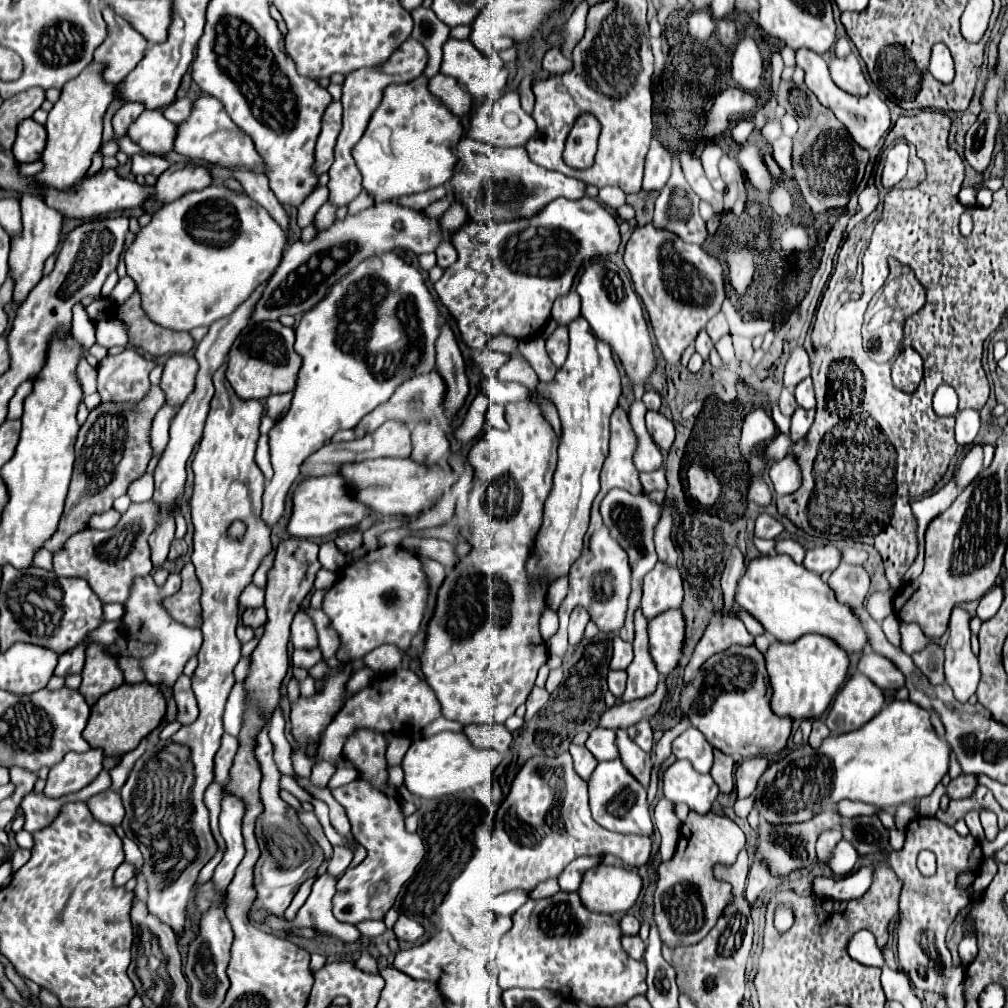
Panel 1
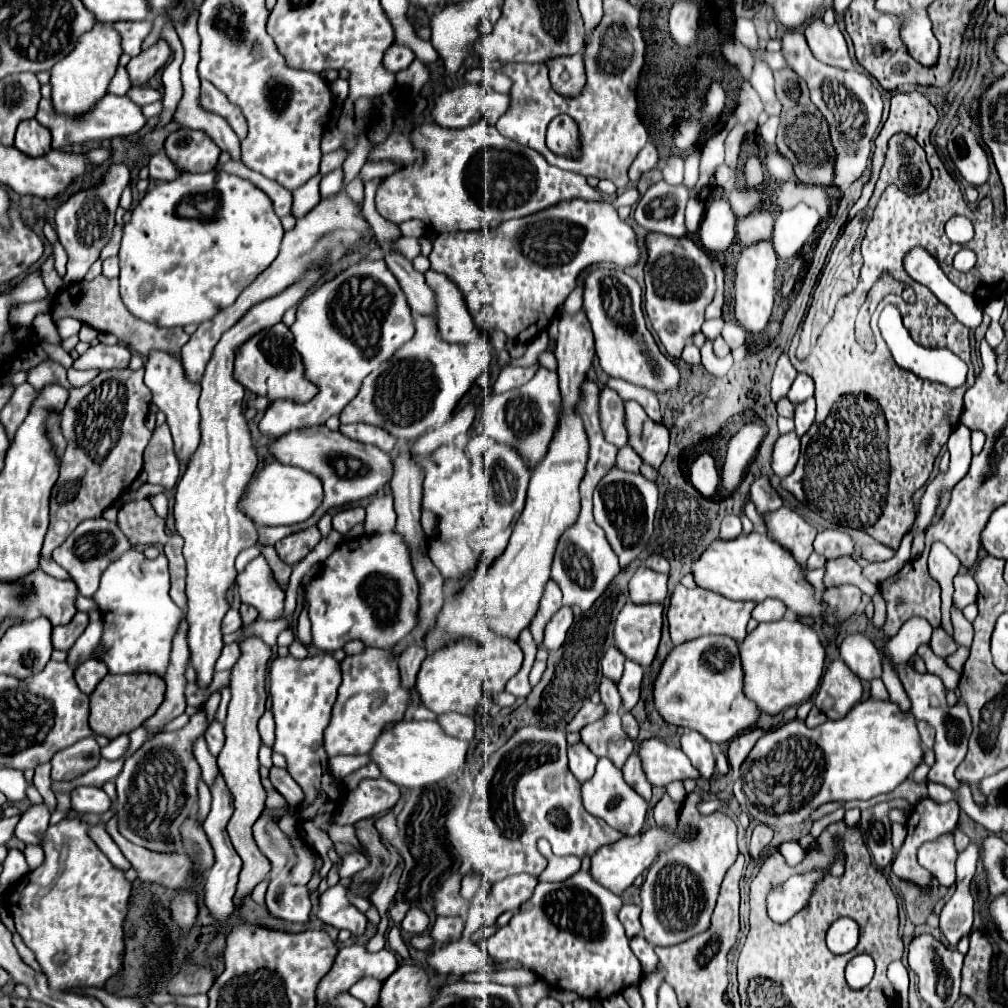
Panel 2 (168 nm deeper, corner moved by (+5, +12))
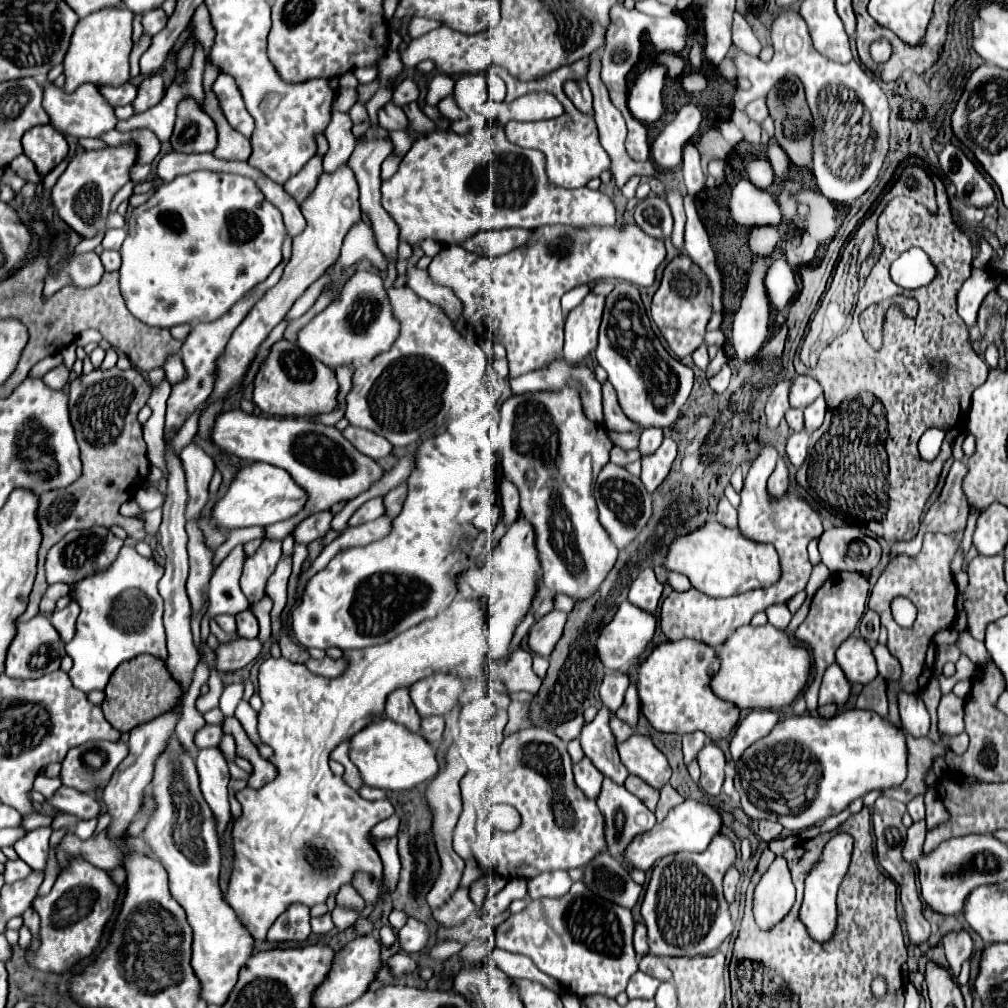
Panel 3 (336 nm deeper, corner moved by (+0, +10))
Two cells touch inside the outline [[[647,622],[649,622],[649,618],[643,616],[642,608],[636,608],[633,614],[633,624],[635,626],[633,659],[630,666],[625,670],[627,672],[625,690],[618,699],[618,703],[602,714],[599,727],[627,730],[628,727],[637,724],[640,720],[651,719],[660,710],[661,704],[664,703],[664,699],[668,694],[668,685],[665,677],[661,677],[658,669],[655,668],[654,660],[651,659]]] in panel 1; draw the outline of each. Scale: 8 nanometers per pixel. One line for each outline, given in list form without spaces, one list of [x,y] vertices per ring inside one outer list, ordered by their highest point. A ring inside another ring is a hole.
[[[636,608],[633,614],[635,638],[633,643],[632,663],[625,670],[627,682],[624,693],[618,699],[619,703],[630,703],[653,694],[661,679],[661,674],[655,668],[649,650],[649,635],[647,634],[649,618],[643,616],[642,608]]]
[[[665,677],[659,679],[656,690],[645,698],[630,703],[617,703],[602,714],[599,727],[606,729],[624,729],[637,724],[640,720],[649,720],[660,710],[661,704],[668,694],[668,685]]]

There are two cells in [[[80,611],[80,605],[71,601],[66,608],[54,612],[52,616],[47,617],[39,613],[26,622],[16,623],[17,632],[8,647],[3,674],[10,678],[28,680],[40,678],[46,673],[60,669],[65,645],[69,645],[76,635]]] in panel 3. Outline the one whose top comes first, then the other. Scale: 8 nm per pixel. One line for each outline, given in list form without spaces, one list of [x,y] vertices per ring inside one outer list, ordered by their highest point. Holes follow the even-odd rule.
[[[71,601],[66,608],[58,610],[52,616],[49,616],[51,624],[54,625],[64,645],[69,645],[69,642],[76,635],[76,625],[80,611],[80,605]]]
[[[39,613],[35,618],[16,623],[16,625],[17,632],[8,647],[3,674],[10,678],[28,680],[40,678],[46,673],[60,669],[65,645],[49,617]]]

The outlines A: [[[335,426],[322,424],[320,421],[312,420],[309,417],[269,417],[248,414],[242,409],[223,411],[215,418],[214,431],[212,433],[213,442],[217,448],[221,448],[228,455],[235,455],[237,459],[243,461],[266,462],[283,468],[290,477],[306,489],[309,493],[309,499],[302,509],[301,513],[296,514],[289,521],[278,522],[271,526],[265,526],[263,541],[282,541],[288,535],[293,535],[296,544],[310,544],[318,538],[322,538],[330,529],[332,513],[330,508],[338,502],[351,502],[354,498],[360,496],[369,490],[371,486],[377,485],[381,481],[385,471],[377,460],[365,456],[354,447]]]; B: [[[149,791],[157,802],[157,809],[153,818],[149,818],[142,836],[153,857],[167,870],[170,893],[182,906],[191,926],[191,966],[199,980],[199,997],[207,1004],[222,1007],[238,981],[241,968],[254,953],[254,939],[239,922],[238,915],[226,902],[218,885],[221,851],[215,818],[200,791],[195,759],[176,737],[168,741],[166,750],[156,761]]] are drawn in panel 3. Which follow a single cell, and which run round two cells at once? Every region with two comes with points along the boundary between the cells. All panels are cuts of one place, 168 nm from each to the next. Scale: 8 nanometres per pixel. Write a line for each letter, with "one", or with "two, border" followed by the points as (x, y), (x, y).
A: two, border (329, 511), (325, 510), (308, 516), (293, 530), (293, 534)
B: one

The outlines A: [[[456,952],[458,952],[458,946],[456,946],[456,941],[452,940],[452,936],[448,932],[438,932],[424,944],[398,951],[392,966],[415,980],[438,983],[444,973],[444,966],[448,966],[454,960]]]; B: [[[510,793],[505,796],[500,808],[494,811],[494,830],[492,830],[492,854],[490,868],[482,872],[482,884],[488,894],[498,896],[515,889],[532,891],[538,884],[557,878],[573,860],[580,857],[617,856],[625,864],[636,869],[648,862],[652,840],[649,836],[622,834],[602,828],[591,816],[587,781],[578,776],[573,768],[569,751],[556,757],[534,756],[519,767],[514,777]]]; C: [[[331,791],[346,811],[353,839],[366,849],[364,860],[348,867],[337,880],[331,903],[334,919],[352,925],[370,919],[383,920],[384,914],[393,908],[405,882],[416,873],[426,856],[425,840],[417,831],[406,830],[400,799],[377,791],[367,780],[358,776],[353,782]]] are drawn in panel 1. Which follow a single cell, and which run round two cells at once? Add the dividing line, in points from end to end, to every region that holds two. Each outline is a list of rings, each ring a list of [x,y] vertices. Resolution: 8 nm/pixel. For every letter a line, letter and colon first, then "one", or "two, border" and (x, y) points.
A: one
B: one
C: one

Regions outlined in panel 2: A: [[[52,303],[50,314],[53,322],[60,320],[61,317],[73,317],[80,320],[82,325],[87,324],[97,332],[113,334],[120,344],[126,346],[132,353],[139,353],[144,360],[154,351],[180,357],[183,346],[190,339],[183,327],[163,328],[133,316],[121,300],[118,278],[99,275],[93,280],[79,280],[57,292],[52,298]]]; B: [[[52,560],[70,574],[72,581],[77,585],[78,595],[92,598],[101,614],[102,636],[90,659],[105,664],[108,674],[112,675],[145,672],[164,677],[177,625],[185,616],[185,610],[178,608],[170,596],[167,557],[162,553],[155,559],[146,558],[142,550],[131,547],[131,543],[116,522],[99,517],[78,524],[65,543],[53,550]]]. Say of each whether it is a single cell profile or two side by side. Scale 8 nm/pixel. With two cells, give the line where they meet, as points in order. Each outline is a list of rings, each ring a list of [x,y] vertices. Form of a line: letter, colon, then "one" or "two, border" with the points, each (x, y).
A: one
B: two, border (131, 548), (117, 557), (102, 571), (98, 586), (92, 597)

